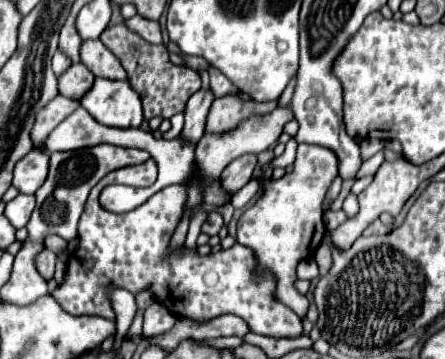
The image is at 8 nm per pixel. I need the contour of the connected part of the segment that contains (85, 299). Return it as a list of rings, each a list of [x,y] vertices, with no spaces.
[[[150,157],[140,165],[130,165],[108,173],[90,193],[86,209],[80,217],[78,247],[70,253],[62,285],[52,291],[60,307],[72,315],[100,315],[114,321],[114,309],[108,297],[108,287],[122,287],[130,293],[150,291],[154,299],[172,315],[204,323],[214,317],[232,313],[242,317],[252,333],[266,337],[300,337],[302,319],[276,299],[276,277],[262,271],[250,247],[234,243],[230,249],[200,255],[196,249],[178,247],[170,251],[170,237],[178,227],[184,205],[184,187],[166,187],[144,205],[130,213],[110,213],[100,207],[98,195],[106,185],[152,185],[156,181],[156,161]]]

